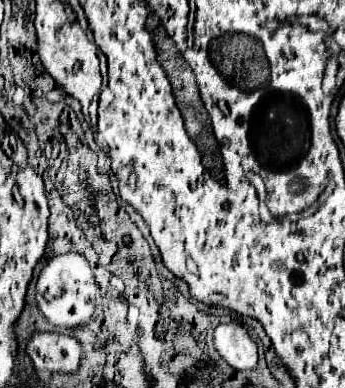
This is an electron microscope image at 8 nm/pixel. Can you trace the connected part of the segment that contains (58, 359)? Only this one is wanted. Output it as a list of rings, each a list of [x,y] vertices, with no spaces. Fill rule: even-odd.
[[[34,332],[26,350],[34,368],[48,372],[78,372],[82,358],[80,342],[58,332]]]

